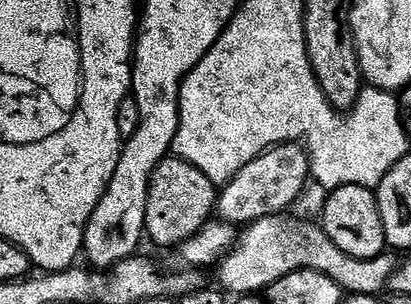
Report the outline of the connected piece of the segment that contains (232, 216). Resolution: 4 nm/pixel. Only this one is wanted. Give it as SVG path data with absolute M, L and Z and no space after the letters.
M278 144L260 154L240 174L230 179L229 184L221 189L217 215L223 216L230 224L249 226L269 216L285 213L302 196L302 172L304 176L304 160L298 156L286 156L287 145Z

